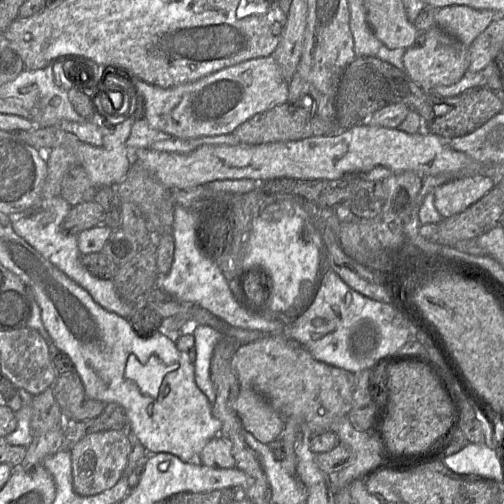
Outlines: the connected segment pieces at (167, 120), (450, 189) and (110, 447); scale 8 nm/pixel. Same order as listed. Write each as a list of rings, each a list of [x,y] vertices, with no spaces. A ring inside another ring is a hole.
[[[272,55],[240,62],[204,76],[194,82],[171,88],[161,88],[140,79],[131,78],[137,95],[144,99],[144,117],[153,128],[173,138],[195,139],[232,133],[238,126],[258,113],[288,102],[289,83]]]
[[[484,175],[452,178],[433,190],[435,207],[443,218],[454,216],[488,193],[496,180]]]
[[[107,430],[83,437],[71,450],[73,489],[80,496],[100,494],[117,484],[128,464],[130,441],[125,430]]]

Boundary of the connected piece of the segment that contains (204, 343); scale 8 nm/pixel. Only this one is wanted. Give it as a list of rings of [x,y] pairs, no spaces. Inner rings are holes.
[[[202,324],[195,328],[192,335],[195,338],[196,349],[195,382],[213,404],[216,399],[216,391],[210,376],[210,365],[214,349],[223,335],[215,328]]]

